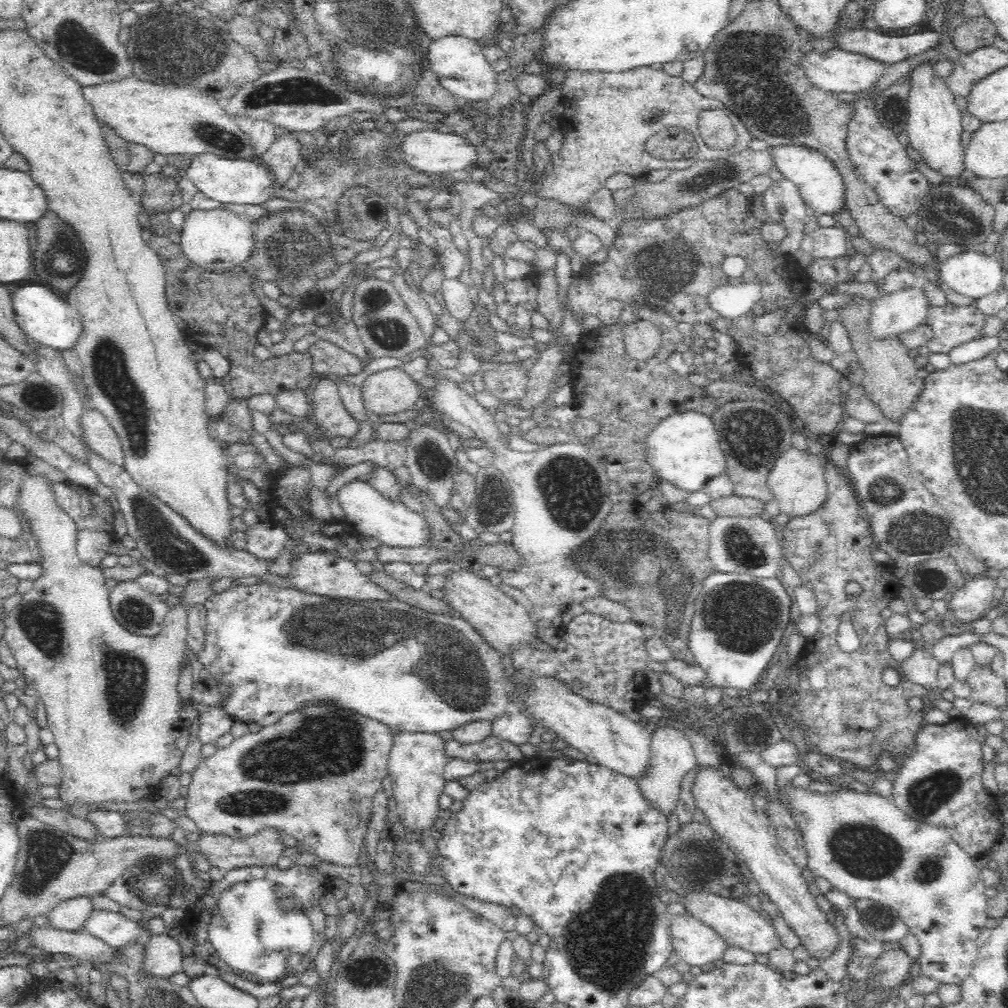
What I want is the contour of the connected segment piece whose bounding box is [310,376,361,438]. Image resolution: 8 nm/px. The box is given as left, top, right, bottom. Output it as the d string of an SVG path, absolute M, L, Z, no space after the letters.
M318 376L315 385L312 393L313 409L310 411L314 424L322 428L329 437L354 436L361 423L343 405L334 377Z

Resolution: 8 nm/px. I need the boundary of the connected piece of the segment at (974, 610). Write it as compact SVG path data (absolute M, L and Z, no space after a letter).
M987 576L964 578L961 585L952 592L948 608L954 613L954 620L968 626L985 617L997 603L994 598L996 581Z

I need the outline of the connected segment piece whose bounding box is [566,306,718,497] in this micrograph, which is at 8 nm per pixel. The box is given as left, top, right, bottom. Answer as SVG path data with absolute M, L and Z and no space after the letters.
M657 306L652 310L652 322L661 328L661 348L653 358L644 361L632 359L626 353L621 326L601 324L595 330L583 333L584 337L578 346L574 346L575 352L566 365L573 389L570 405L576 408L578 417L592 419L600 427L596 440L586 446L588 453L602 462L610 482L616 482L622 491L637 497L652 489L658 481L645 456L640 456L630 446L645 440L666 417L688 411L710 416L718 408L705 387L696 386L686 377L681 377L668 364L678 345L686 340L680 335L679 322Z

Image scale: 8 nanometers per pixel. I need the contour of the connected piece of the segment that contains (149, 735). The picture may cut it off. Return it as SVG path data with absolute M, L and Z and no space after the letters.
M31 474L24 476L19 485L14 510L28 516L37 544L34 553L41 556L42 575L33 580L33 588L7 614L3 640L17 660L16 669L21 676L32 680L32 687L46 706L47 727L58 746L62 767L58 798L67 803L70 814L85 819L91 809L104 802L128 803L152 798L162 779L181 764L183 753L175 746L175 740L184 728L184 721L177 687L188 631L184 605L180 602L169 607L166 626L155 637L138 636L120 626L110 610L109 588L102 568L83 563L78 556L76 523L60 506L52 490L54 485L44 476Z

